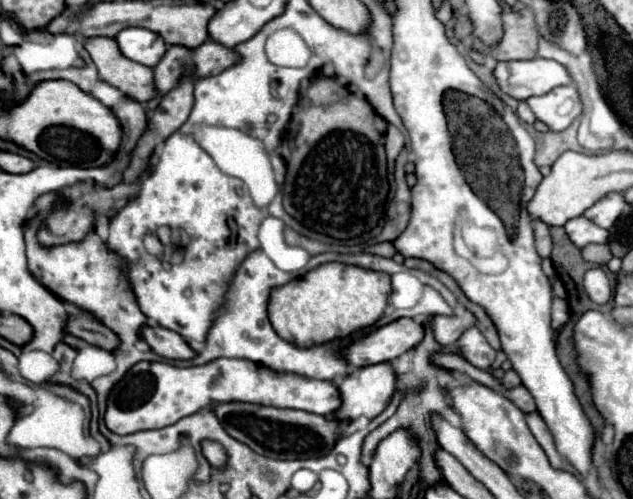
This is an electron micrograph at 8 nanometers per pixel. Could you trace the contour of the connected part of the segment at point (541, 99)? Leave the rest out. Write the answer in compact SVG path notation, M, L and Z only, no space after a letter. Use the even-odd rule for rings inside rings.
M559 86L543 96L531 96L525 102L537 120L545 122L555 132L565 130L583 112L583 102L575 86Z

